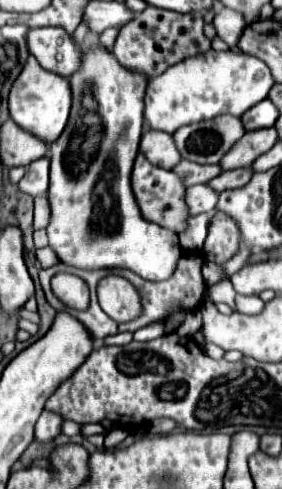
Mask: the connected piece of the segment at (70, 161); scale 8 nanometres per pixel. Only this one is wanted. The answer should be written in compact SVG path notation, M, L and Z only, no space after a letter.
M90 43L84 51L84 61L80 61L80 69L72 73L68 81L72 89L70 119L58 141L50 145L50 247L66 265L74 265L80 269L124 267L148 281L164 281L174 273L182 253L178 235L168 233L168 229L142 219L130 189L130 173L138 155L138 143L144 123L144 91L148 85L146 77L142 73L132 73L130 69L124 69L124 65L120 65L116 57L100 43Z

